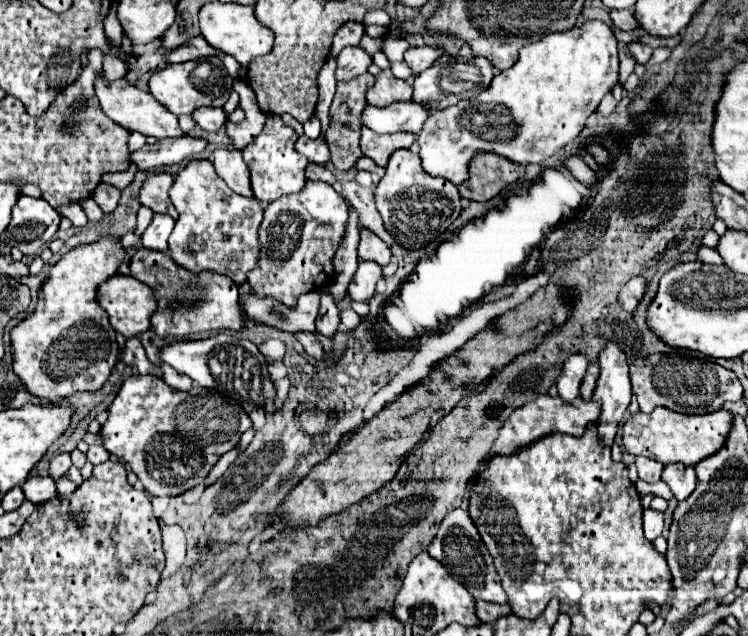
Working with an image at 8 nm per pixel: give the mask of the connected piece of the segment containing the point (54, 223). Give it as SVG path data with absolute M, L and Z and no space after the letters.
M20 196L20 200L12 208L12 220L4 232L4 240L8 246L18 248L22 254L40 254L48 242L54 238L60 224L60 214L42 198Z

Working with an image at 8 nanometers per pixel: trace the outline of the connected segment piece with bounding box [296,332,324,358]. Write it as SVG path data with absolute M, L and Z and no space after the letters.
M298 332L296 338L300 340L300 344L304 346L304 350L314 356L314 358L322 358L324 350L322 350L322 344L318 342L318 338L314 334L308 334L308 332Z

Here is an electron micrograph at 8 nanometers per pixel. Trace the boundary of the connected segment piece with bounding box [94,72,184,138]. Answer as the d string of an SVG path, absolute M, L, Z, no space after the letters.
M104 72L96 74L94 88L96 88L96 96L102 104L104 114L108 118L112 118L116 124L120 124L128 130L136 130L144 136L156 136L156 138L168 138L168 136L182 136L184 134L178 126L178 118L172 112L168 112L168 108L164 108L158 100L154 100L154 96L150 92L142 92L126 80L108 82Z

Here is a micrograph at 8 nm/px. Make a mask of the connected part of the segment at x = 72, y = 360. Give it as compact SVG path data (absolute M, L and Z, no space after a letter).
M104 238L100 242L76 246L50 268L48 278L40 288L36 310L28 318L20 320L10 332L12 356L14 356L12 368L32 396L58 404L76 392L100 390L102 384L108 380L112 366L118 360L118 344L116 344L116 332L110 328L106 312L96 304L96 288L100 282L108 280L112 274L118 272L118 264L122 260L124 260L124 248L120 240Z

